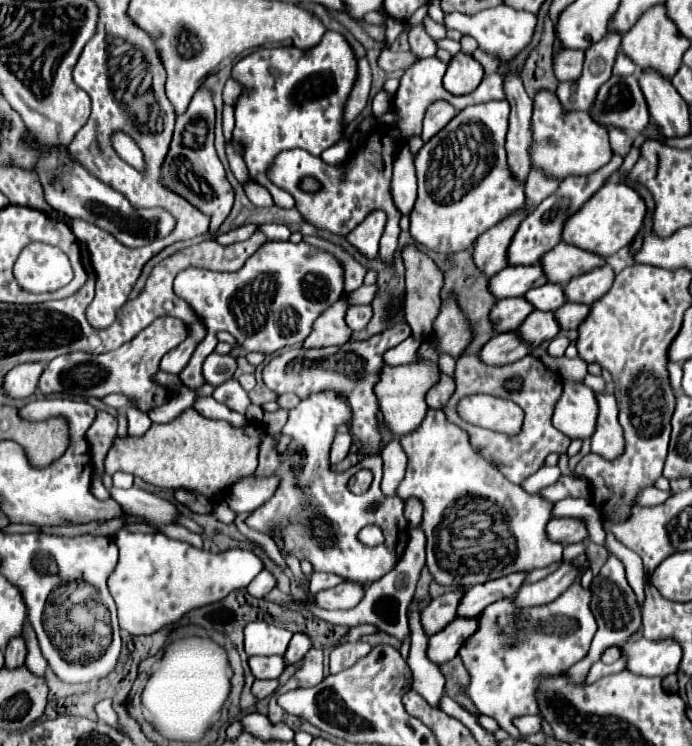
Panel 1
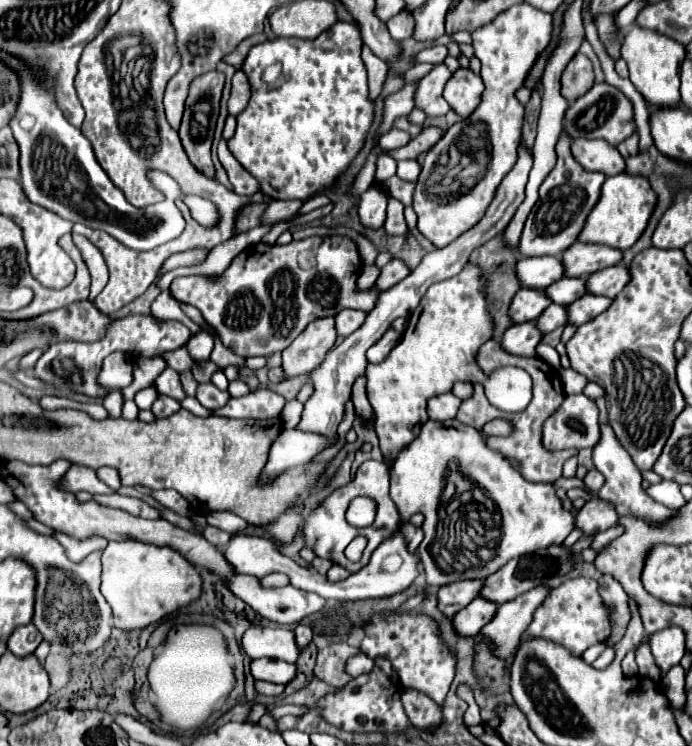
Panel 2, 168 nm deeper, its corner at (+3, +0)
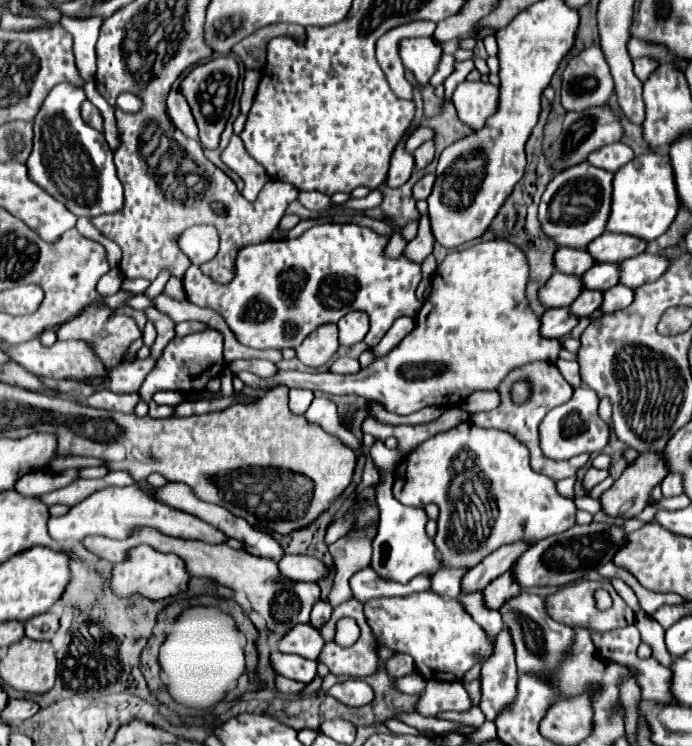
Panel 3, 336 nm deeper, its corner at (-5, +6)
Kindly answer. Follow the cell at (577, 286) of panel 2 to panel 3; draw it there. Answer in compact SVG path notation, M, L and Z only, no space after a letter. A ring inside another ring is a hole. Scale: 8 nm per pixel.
M596 263L582 275L582 279L586 289L608 291L620 281L620 263Z

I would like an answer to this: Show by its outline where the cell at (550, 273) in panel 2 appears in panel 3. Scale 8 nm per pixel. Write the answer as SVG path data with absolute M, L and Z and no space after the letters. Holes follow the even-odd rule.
M560 247L554 255L554 265L558 271L568 275L584 275L592 265L594 257L586 249L572 249L572 247Z

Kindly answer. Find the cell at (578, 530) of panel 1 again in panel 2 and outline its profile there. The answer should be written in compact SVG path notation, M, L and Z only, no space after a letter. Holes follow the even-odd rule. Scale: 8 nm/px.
M602 499L588 501L580 511L574 515L574 527L584 533L584 537L592 537L608 527L614 527L618 521L618 513L614 507Z

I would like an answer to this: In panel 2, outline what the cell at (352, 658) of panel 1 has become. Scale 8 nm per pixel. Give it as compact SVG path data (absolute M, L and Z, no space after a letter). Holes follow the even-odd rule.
M360 651L360 653L352 655L352 657L348 657L348 661L346 661L346 673L350 677L358 677L362 673L368 673L372 669L372 665L374 665L372 659Z

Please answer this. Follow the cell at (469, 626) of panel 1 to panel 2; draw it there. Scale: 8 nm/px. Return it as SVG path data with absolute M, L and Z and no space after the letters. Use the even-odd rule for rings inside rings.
M478 597L452 619L454 631L460 637L474 637L494 617L494 613L496 613L496 603Z

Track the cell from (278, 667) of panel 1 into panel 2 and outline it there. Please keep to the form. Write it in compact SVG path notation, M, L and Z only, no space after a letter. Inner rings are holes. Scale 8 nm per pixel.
M256 659L256 661L252 661L254 679L286 685L294 679L294 673L296 673L296 665L286 663L286 661L278 661L278 659ZM282 677L286 677L286 679L282 679Z

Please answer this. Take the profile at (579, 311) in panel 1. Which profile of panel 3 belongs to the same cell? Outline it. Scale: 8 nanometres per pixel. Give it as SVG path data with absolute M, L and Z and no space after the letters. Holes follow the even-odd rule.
M616 285L616 287L612 287L604 293L602 311L604 313L614 313L618 309L626 309L632 303L632 297L634 297L632 289L628 289L626 285Z

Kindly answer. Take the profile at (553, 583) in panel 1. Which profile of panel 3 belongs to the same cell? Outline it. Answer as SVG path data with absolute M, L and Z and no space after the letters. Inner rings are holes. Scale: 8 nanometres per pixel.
M504 629L494 641L494 655L482 665L480 671L482 697L478 707L488 721L496 721L496 717L512 705L516 699L516 685L518 669L514 661L514 645L510 633Z

